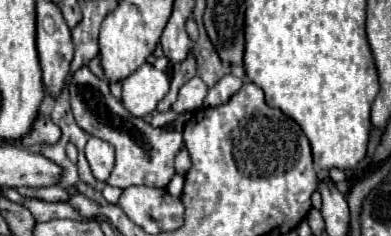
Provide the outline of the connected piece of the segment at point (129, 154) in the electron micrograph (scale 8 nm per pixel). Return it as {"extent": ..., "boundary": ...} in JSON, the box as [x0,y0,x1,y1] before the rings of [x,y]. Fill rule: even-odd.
{"extent":[68,66,182,188],"boundary":[[[88,66],[78,68],[68,82],[70,92],[70,104],[72,112],[76,110],[76,124],[84,128],[88,134],[98,136],[106,142],[110,142],[116,150],[116,166],[106,180],[110,186],[128,188],[128,186],[156,186],[166,188],[172,174],[174,174],[174,156],[182,146],[182,134],[170,132],[164,128],[154,128],[142,118],[132,116],[122,102],[118,102],[110,90],[108,82],[94,76]]]}

